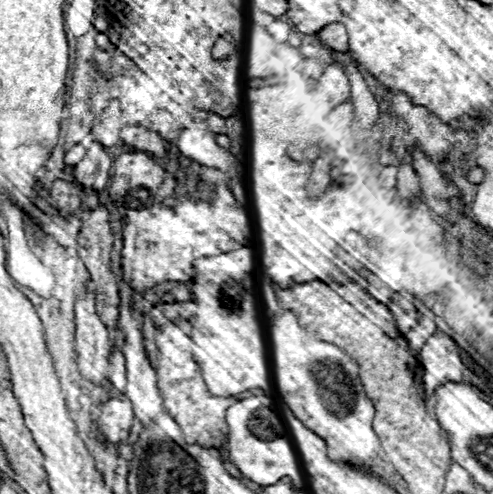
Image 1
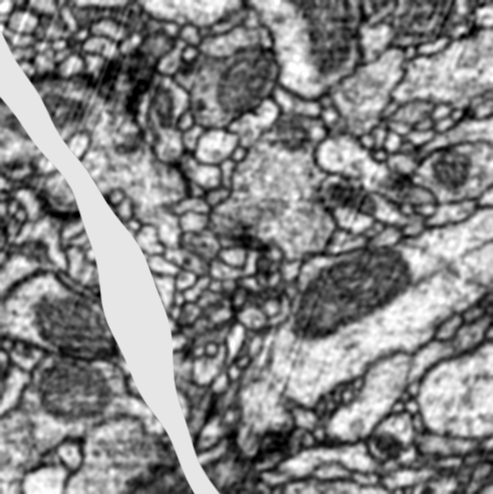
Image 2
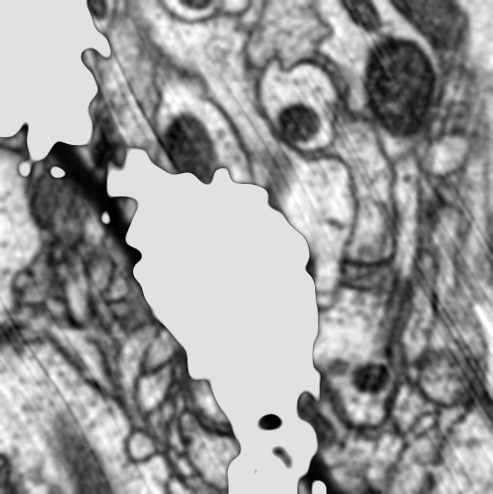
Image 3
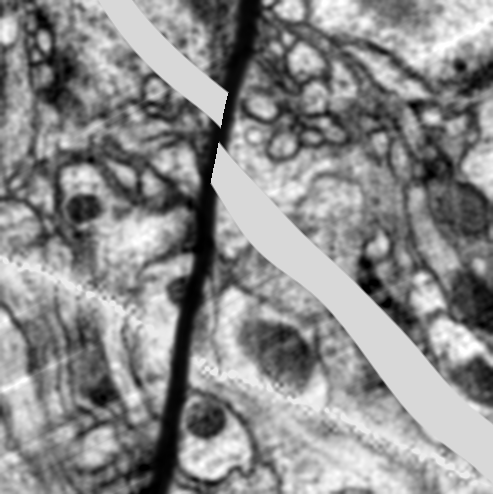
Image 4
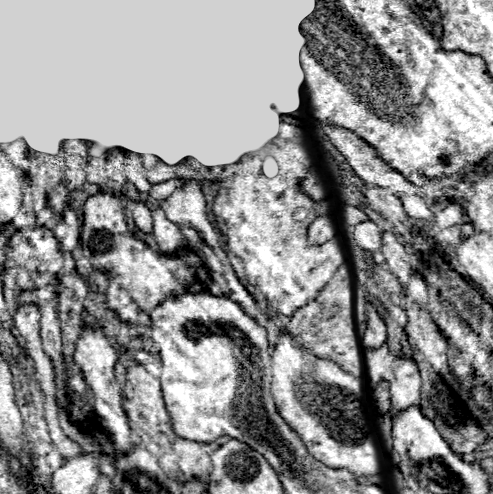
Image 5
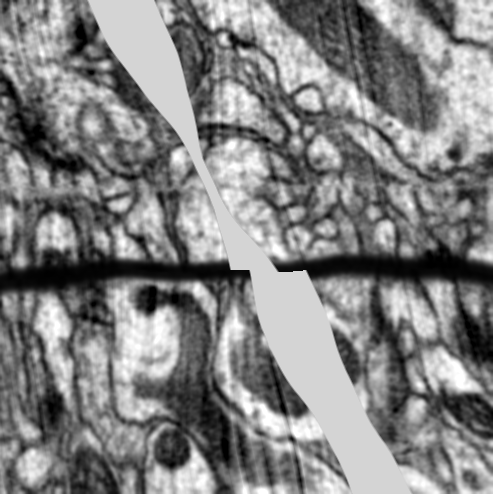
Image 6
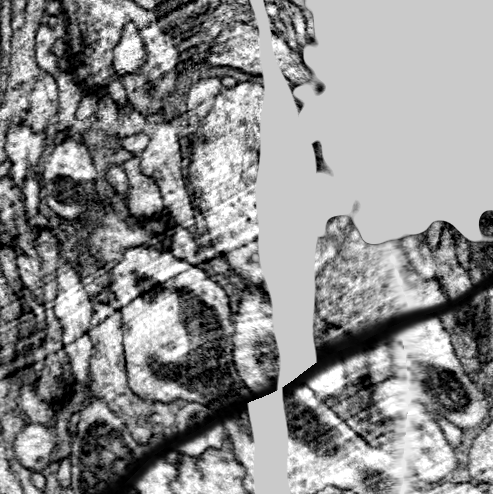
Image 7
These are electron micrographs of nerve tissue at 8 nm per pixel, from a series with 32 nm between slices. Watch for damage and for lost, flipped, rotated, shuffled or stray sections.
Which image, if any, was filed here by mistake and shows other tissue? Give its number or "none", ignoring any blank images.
2

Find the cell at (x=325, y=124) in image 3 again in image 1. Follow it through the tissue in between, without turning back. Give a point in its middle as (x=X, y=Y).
(x=267, y=442)

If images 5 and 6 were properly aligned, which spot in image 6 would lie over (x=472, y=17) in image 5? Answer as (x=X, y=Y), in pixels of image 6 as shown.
(x=479, y=4)

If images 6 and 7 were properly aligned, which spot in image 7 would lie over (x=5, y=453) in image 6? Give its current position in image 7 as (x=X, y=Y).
(x=9, y=427)

